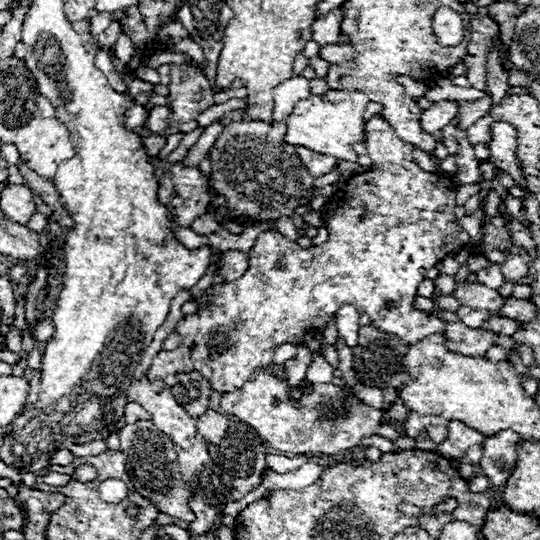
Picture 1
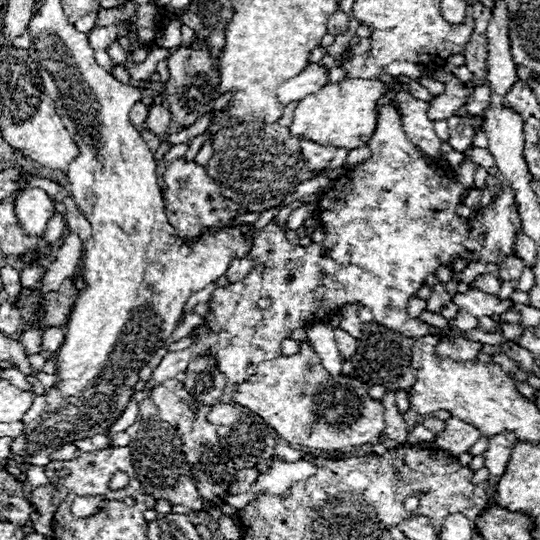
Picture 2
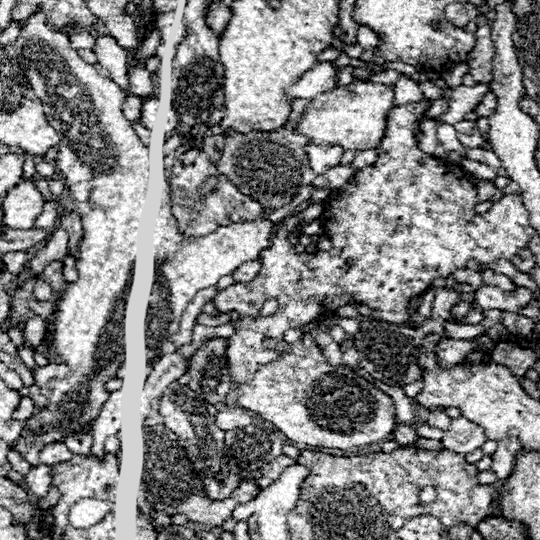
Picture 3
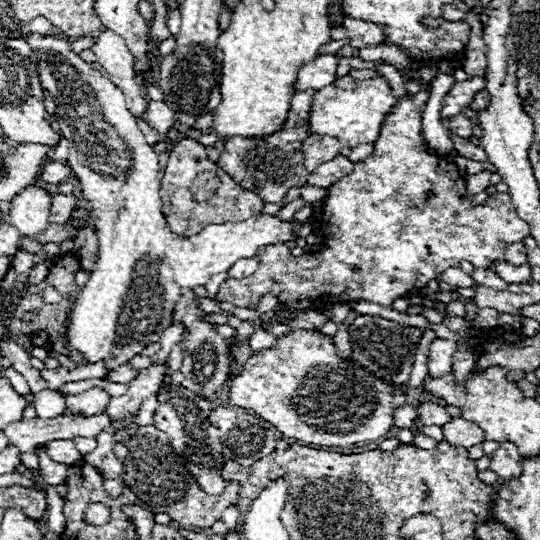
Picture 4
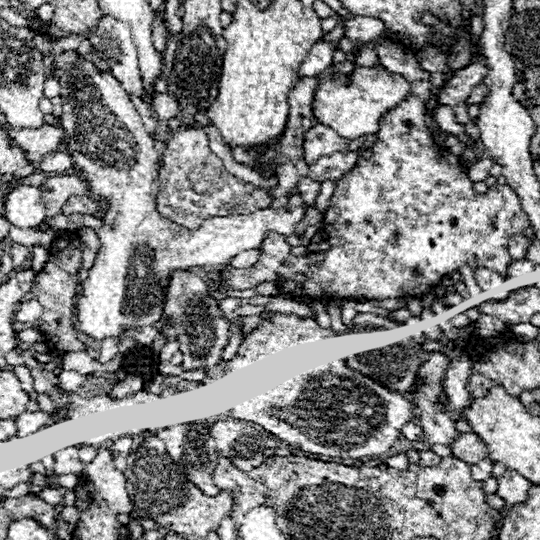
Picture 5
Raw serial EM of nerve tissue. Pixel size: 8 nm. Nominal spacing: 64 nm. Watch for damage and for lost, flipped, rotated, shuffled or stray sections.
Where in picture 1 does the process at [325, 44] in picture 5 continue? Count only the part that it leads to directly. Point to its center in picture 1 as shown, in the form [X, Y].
[289, 93]

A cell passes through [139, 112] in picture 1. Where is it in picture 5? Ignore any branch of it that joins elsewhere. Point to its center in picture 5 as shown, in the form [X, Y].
[112, 40]

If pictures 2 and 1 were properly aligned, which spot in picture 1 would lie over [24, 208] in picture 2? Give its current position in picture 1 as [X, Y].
[8, 206]

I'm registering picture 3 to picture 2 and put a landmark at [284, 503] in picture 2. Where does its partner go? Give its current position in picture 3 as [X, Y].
[288, 505]

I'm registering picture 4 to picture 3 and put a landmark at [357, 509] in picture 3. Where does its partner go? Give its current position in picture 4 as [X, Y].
[352, 508]

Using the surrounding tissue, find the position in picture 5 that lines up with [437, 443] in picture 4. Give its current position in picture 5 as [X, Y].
[441, 463]

